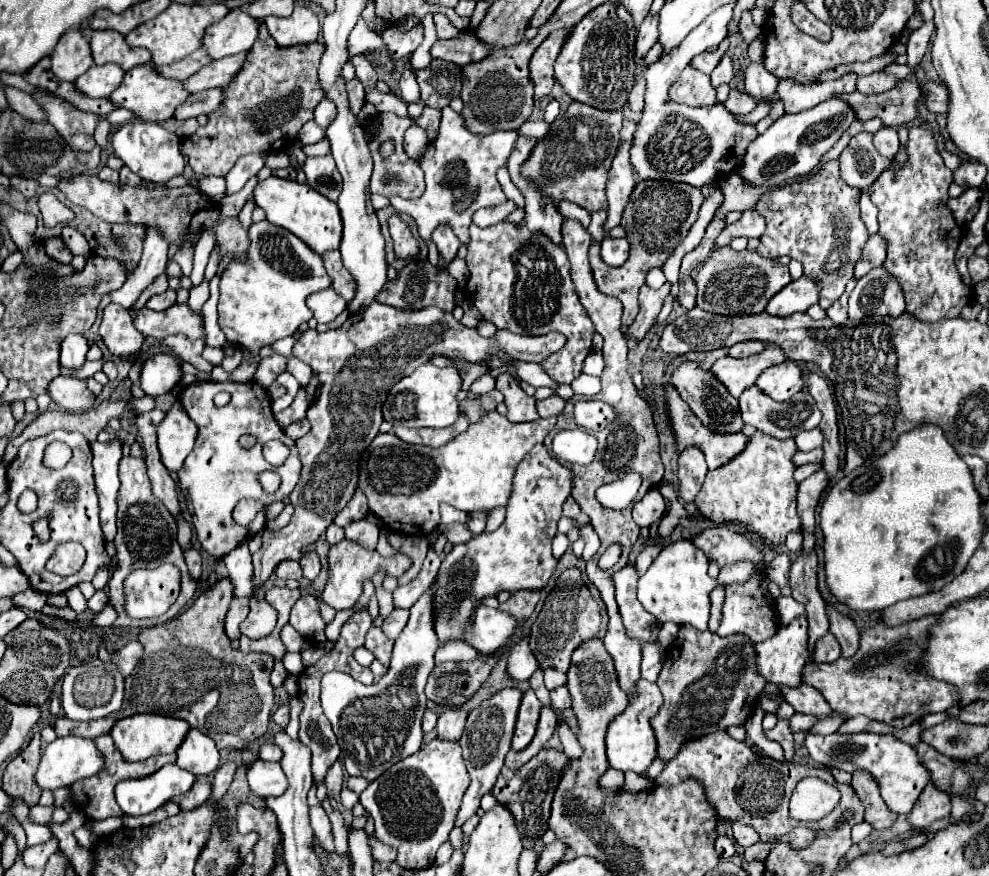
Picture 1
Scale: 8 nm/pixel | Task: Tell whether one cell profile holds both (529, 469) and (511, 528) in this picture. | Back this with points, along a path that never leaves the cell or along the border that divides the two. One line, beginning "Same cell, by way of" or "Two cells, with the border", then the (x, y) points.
Same cell, by way of (519, 501)

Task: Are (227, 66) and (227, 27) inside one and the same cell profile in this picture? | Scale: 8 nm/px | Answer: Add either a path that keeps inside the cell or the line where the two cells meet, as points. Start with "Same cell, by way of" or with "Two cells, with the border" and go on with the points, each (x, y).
Two cells, with the border (211, 59), (217, 60), (234, 54), (246, 53)

